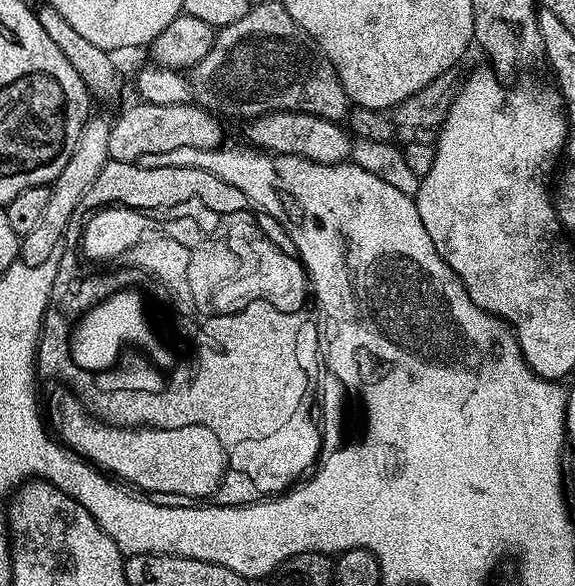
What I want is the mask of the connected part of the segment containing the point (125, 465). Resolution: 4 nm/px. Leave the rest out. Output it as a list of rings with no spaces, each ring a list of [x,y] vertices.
[[[56,391],[48,399],[48,419],[60,439],[84,459],[93,459],[104,471],[160,495],[189,495],[200,499],[208,495],[226,475],[222,441],[202,425],[185,425],[178,429],[156,427],[113,427],[98,421],[68,391]]]

